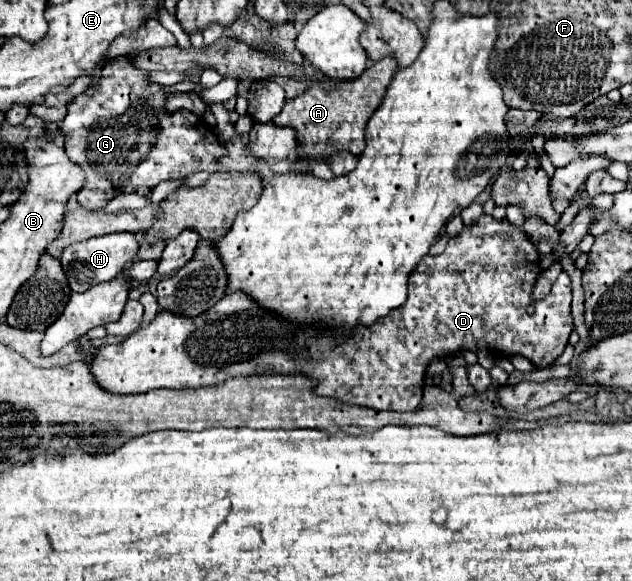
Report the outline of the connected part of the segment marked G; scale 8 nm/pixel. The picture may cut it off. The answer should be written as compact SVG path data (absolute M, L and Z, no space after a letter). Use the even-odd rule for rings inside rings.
M120 55L108 61L102 69L98 91L92 95L78 95L74 103L68 105L68 115L62 121L60 133L66 139L64 147L68 157L86 175L86 183L78 191L78 203L84 209L104 207L106 201L122 193L144 195L166 179L184 179L196 171L214 171L214 161L224 155L222 145L196 113L186 109L174 113L166 111L164 105L168 97L170 95L164 93L164 87L160 83L152 83L148 79L148 73L136 67L128 55Z

